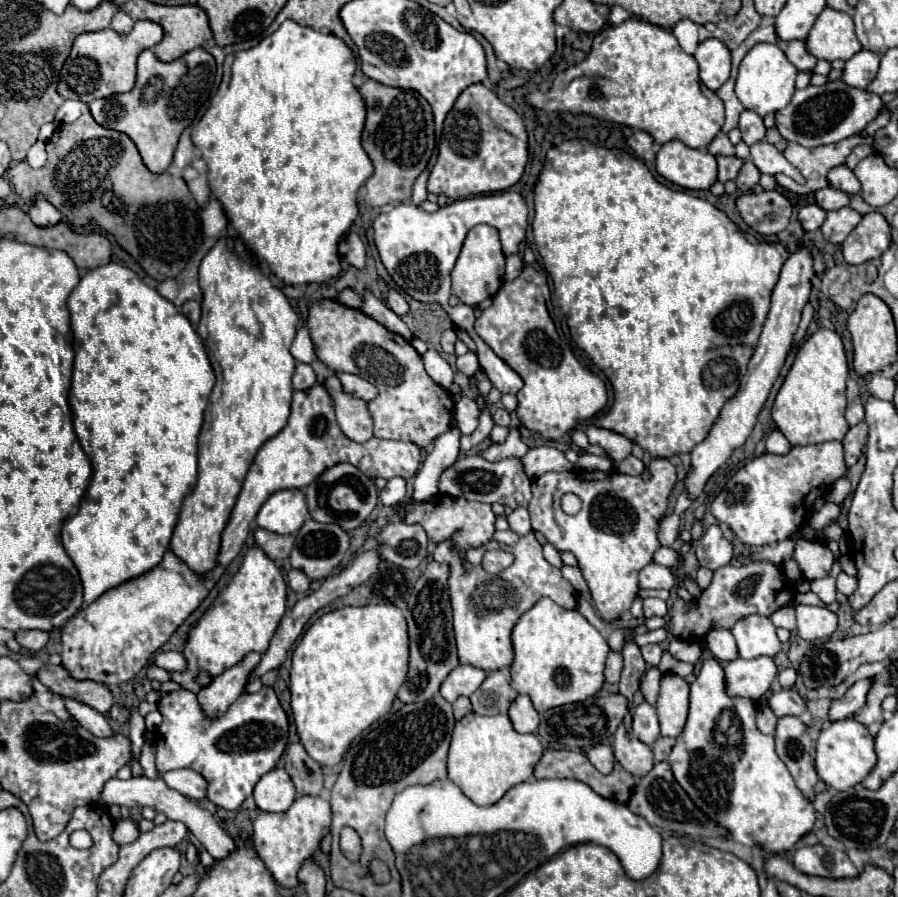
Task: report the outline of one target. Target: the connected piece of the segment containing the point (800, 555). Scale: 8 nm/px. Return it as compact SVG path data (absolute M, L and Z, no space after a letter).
M807 539L797 541L793 559L799 563L807 581L827 577L835 563L835 557L825 545L825 541L807 541Z

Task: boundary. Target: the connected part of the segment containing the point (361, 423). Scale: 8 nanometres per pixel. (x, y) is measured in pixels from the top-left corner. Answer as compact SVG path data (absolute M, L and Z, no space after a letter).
M331 373L323 381L323 387L331 395L341 431L351 441L357 441L357 443L369 441L373 437L373 417L369 413L367 403L363 399L357 399L357 397L345 393L345 389L343 389L343 385L335 373Z

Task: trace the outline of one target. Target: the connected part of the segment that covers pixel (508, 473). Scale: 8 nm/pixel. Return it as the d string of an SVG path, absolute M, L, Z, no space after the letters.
M479 455L463 457L453 467L449 467L441 481L439 491L449 493L453 497L463 497L469 501L481 501L481 503L501 503L511 509L515 507L527 507L531 501L531 479L523 471L523 461L519 457L507 457L497 463L489 463Z

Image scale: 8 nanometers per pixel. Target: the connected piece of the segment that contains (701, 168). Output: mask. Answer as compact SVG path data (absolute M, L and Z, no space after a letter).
M681 141L665 143L657 153L657 173L683 189L709 189L717 181L715 155L691 149Z

